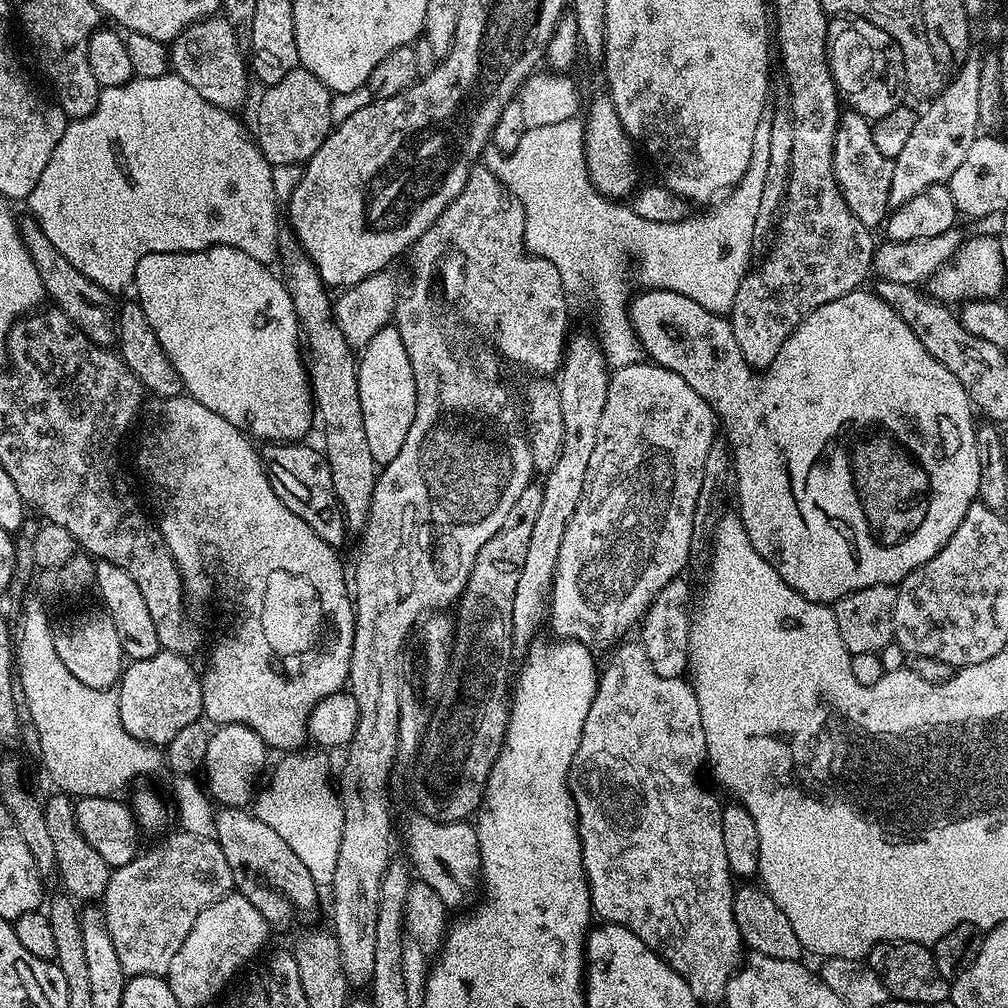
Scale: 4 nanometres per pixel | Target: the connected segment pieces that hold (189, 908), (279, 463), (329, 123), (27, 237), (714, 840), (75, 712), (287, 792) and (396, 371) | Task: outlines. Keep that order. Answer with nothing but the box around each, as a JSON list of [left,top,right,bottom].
[[102,830,233,977],[259,442,350,549],[254,67,334,165],[19,218,116,345],[568,642,742,1002],[18,604,162,798],[250,750,342,886],[359,325,417,465]]

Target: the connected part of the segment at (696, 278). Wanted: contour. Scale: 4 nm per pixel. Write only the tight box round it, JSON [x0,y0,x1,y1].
[487,114,771,369]

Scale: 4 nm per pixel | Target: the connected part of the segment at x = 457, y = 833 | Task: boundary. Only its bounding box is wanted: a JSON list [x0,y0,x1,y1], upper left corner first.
[404,814,482,910]

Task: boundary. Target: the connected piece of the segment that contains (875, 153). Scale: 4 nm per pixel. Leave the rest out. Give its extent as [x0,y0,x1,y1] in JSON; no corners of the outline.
[834,110,894,230]

